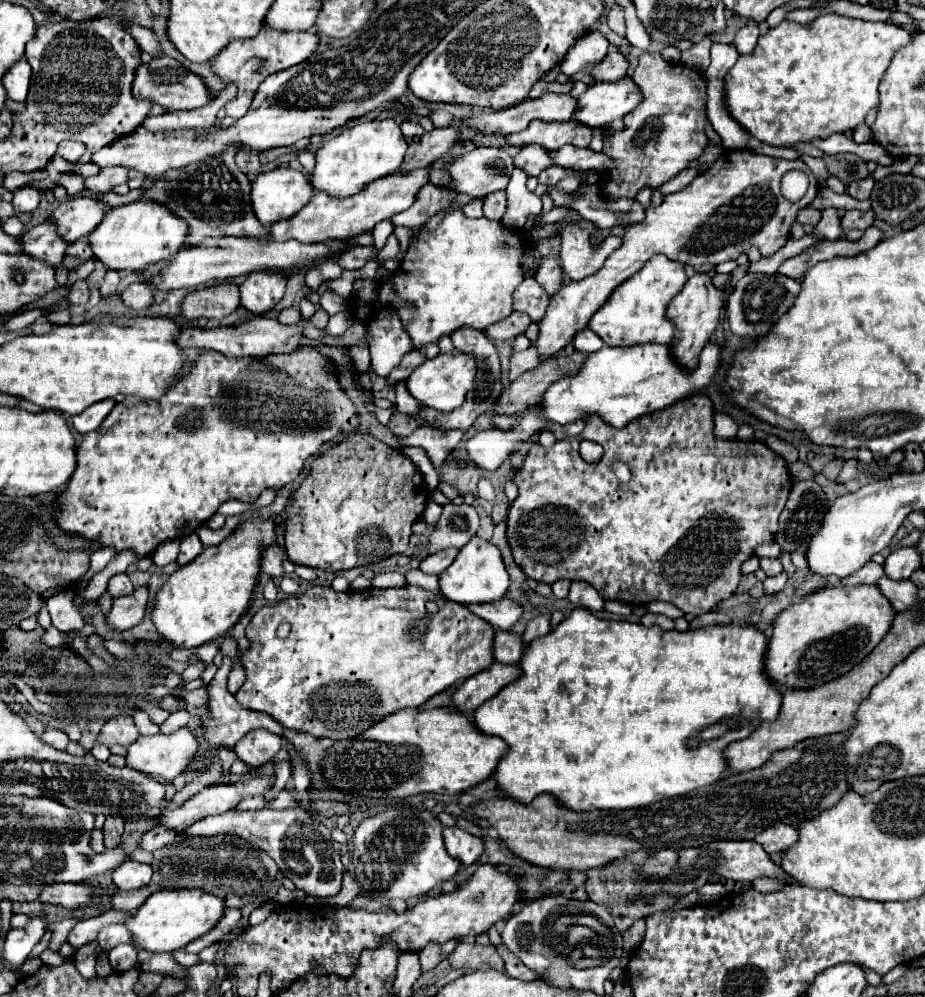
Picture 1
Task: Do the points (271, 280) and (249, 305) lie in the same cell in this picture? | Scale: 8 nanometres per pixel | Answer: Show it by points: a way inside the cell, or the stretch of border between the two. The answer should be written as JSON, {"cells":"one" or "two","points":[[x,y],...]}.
{"cells":"one","points":[[260,306]]}

